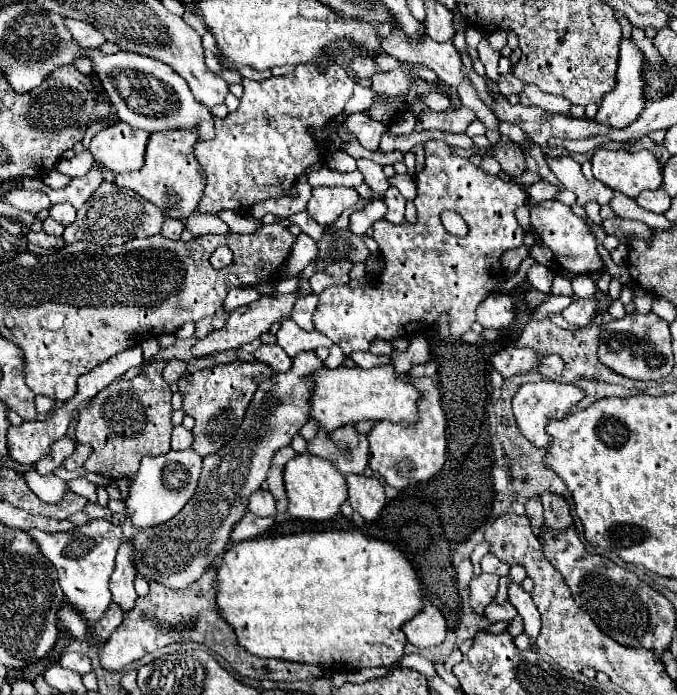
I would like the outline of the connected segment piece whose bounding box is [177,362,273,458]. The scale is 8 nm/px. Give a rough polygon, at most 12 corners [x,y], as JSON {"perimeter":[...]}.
{"perimeter":[[233,362],[179,380],[201,458],[239,430],[261,362]]}

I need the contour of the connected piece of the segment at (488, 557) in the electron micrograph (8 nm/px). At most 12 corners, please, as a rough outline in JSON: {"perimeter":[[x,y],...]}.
{"perimeter":[[493,554],[481,558],[481,570],[505,576],[509,566]]}

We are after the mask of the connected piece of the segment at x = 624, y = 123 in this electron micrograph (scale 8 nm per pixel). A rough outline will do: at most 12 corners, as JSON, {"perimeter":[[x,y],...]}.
{"perimeter":[[621,42],[617,86],[603,96],[593,118],[627,128],[647,104],[643,52]]}

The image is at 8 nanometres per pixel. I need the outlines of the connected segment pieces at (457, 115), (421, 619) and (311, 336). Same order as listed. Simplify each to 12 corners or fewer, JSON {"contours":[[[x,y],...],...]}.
{"contours":[[[471,108],[419,116],[425,130],[461,134],[475,120]],[[423,598],[423,610],[401,628],[417,648],[445,640],[443,614]],[[291,318],[281,322],[277,344],[293,358],[333,342],[305,332]]]}

